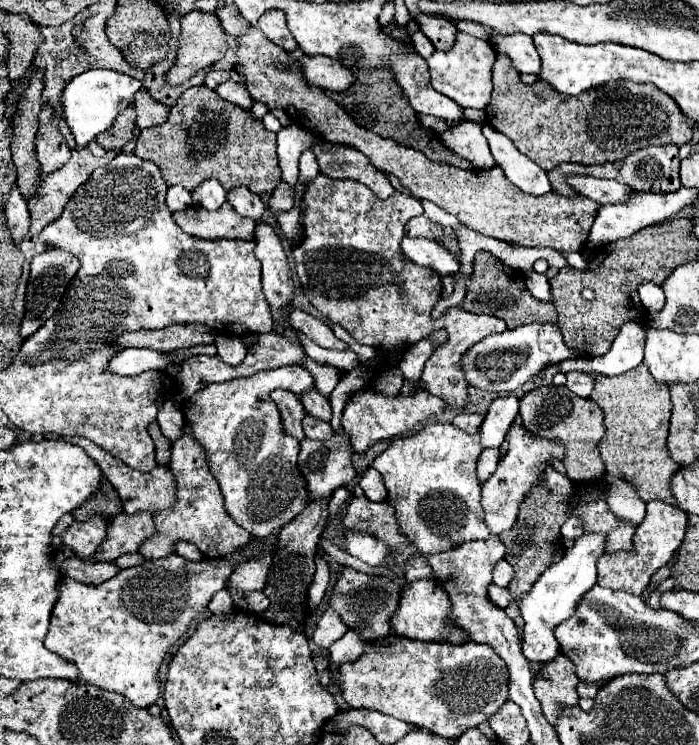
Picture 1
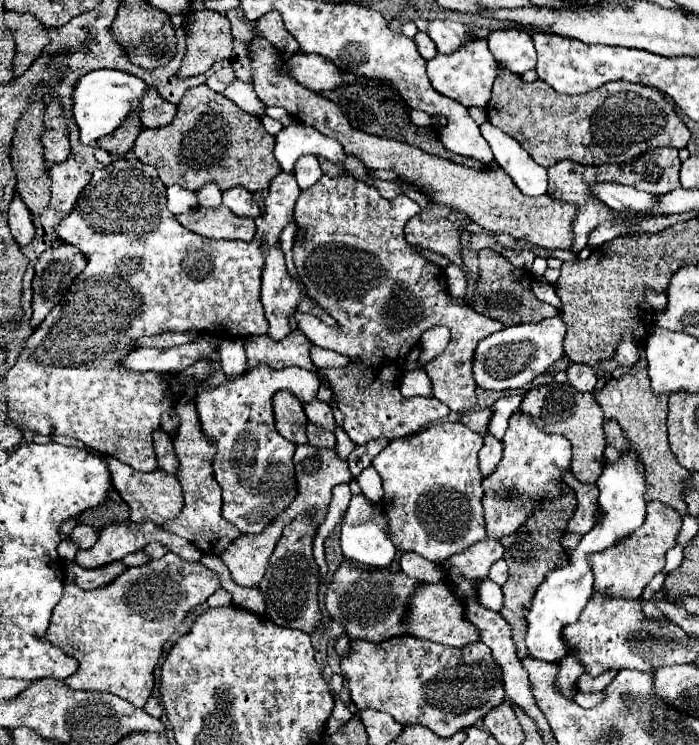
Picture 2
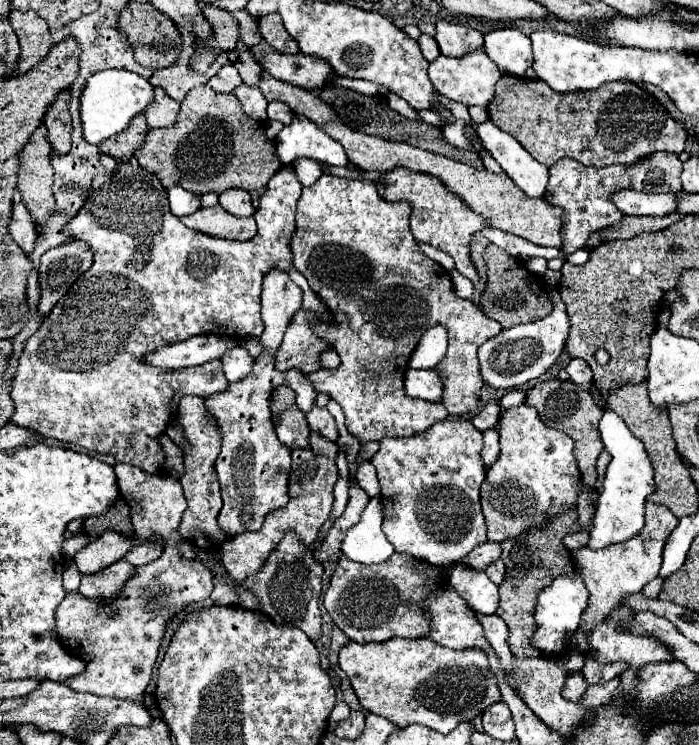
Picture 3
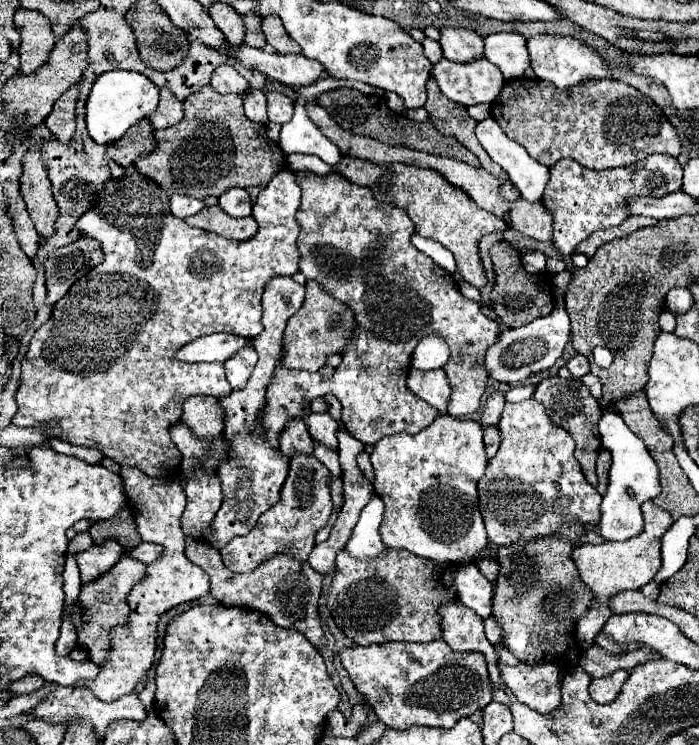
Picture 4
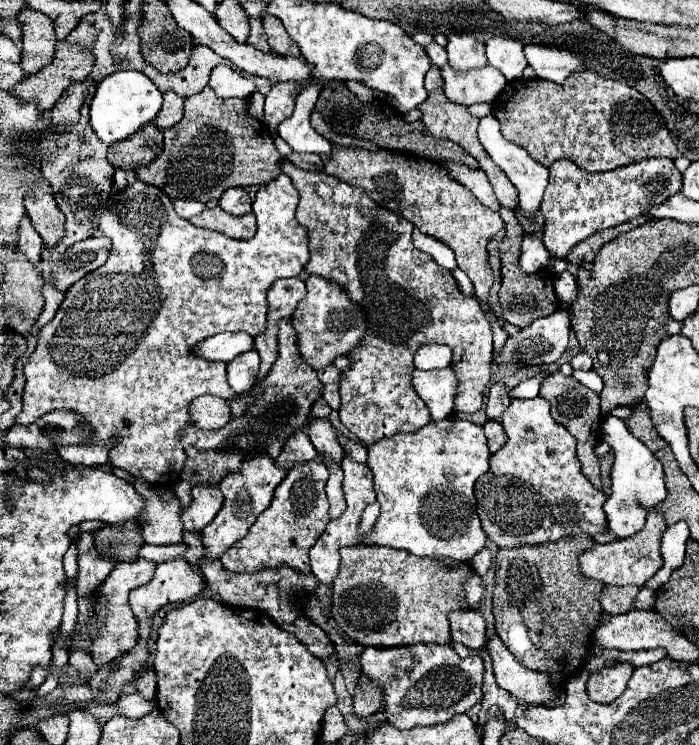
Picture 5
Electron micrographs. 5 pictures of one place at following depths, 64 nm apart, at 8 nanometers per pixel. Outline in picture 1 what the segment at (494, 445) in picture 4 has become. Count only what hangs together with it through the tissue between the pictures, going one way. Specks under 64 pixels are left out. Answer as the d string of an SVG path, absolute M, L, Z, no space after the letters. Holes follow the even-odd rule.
M486 448L486 450L482 450L482 454L478 458L478 470L476 470L478 480L486 482L494 474L496 466L498 466L498 448Z

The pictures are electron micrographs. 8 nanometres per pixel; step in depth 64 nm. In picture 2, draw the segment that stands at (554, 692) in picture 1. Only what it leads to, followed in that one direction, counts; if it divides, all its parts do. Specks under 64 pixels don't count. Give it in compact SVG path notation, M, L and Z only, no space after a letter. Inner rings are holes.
M562 656L558 662L558 674L556 674L556 680L554 680L554 686L558 688L560 696L568 698L568 700L574 700L574 686L576 686L576 680L582 676L580 672L580 664L576 664L576 660L572 660L572 656Z

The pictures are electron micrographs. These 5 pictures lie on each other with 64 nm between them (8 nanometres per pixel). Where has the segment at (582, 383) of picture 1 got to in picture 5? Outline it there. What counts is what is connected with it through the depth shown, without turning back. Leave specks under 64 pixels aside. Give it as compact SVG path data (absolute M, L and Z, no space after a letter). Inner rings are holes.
M586 352L576 354L576 356L570 360L570 364L572 364L574 370L592 370L592 358L590 358Z

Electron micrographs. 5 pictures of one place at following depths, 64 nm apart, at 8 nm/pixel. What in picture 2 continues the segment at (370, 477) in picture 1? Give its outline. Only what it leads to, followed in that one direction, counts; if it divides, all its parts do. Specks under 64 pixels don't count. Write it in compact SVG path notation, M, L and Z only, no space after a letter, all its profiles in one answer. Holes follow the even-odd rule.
M372 466L366 468L366 470L356 478L356 482L360 484L360 488L362 488L362 492L364 492L364 496L366 496L368 500L372 500L374 504L378 504L378 502L382 500L382 496L384 496L382 478L380 478L380 474L378 474Z

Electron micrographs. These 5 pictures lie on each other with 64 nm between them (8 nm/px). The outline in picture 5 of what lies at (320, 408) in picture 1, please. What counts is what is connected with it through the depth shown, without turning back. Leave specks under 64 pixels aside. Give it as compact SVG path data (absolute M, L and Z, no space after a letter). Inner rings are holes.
M326 418L310 420L308 436L322 456L332 456L332 460L336 460L340 464L340 456L344 456L344 450L340 446L340 442L336 440L336 430L330 420L326 420Z

